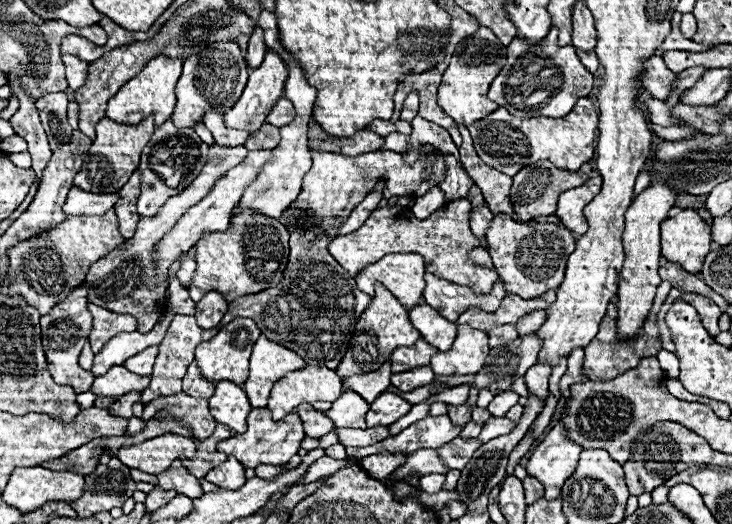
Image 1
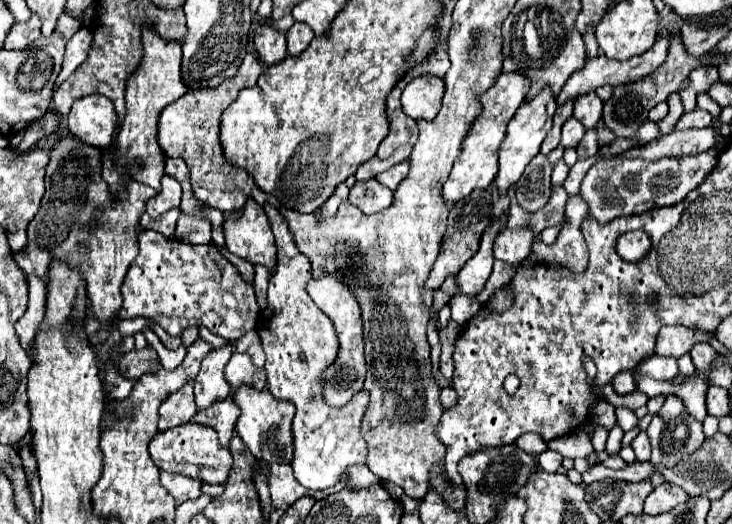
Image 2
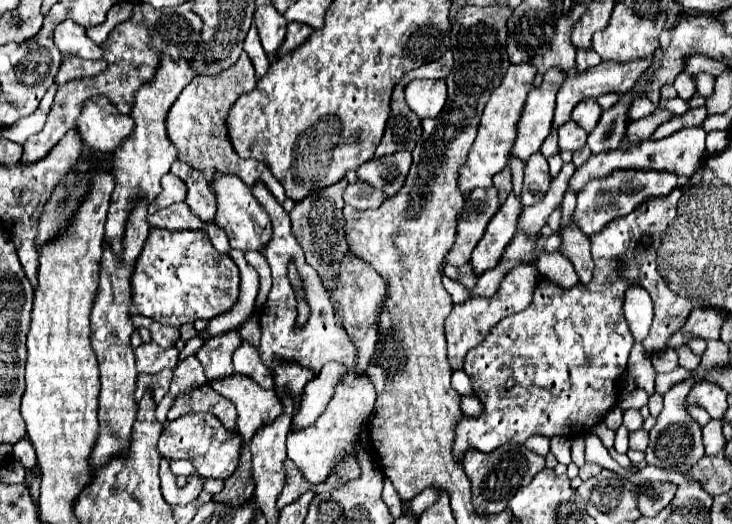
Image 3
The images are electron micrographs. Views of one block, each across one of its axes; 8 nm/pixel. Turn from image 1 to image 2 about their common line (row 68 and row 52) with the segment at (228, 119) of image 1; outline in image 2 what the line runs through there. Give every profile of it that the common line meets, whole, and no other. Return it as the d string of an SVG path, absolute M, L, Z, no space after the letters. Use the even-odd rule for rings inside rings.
M260 24L254 32L254 52L258 54L258 60L264 66L272 66L272 64L282 62L288 56L286 34Z

